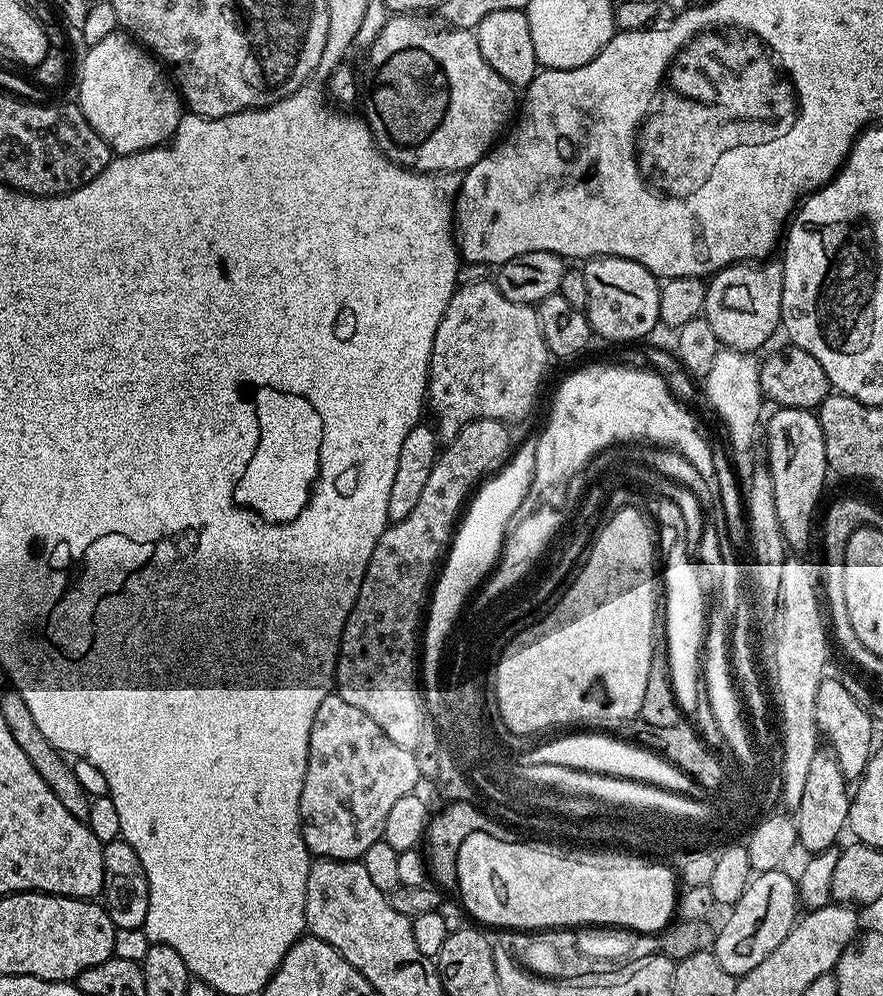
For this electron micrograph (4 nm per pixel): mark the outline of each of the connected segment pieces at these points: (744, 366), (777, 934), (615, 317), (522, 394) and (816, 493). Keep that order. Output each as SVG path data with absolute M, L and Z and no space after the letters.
M721 347L718 358L714 358L714 367L710 374L702 377L704 392L708 395L708 404L716 411L718 419L728 431L728 440L738 455L744 456L756 440L756 431L761 431L760 404L760 360L750 352L736 352L732 348Z
M785 869L757 873L742 898L731 907L728 920L717 929L713 952L722 970L731 976L739 978L754 970L795 924L800 908L799 896L793 875L786 873Z
M594 256L583 261L586 278L586 315L593 333L619 346L640 342L660 324L658 294L661 281L646 266L617 256Z
M484 281L475 282L474 285L462 285L457 287L456 293L450 298L446 310L442 314L442 322L438 322L438 330L434 334L432 343L432 353L428 363L428 394L426 397L427 407L432 408L431 419L434 421L434 431L441 441L453 440L459 432L470 422L475 420L502 420L513 422L520 420L523 416L528 416L532 412L532 407L536 404L536 395L540 392L540 383L544 380L544 371L548 368L550 353L546 342L542 338L542 328L538 326L538 314L531 304L519 304L510 302L510 298L502 298L500 291L496 289L495 283Z
M807 408L775 409L772 417L767 417L768 463L766 469L773 480L774 506L780 523L780 533L784 535L789 549L800 548L812 532L812 511L820 500L824 488L824 475L829 475L826 446L822 438L820 417Z

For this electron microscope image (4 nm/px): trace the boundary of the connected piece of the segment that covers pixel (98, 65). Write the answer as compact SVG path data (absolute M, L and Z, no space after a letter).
M123 30L102 38L102 42L91 45L87 51L80 64L78 97L86 122L90 122L116 156L129 156L167 144L178 130L182 101L175 83L156 57Z

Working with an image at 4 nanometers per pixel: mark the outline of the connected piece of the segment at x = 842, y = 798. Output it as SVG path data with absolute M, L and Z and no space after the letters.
M819 749L810 765L808 776L806 778L806 788L804 788L804 797L795 811L794 819L796 822L796 836L799 847L804 848L805 853L815 854L833 847L842 830L845 831L848 822L849 806L851 804L850 788L847 788L847 777L841 772L835 756L827 749Z

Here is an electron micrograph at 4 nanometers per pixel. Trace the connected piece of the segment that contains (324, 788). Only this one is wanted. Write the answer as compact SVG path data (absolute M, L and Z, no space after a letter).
M329 694L326 698L322 698L322 706L318 706L318 714L314 714L314 726L310 726L306 778L302 782L302 798L300 799L300 833L306 842L309 853L322 860L360 860L366 854L366 850L370 850L370 846L374 846L374 842L382 839L386 818L390 814L390 809L397 804L398 798L413 795L415 783L420 778L421 774L418 770L418 762L415 761L413 749L397 746L368 715L362 714L362 710L350 706L350 702L346 702L346 698L342 698L339 694Z

